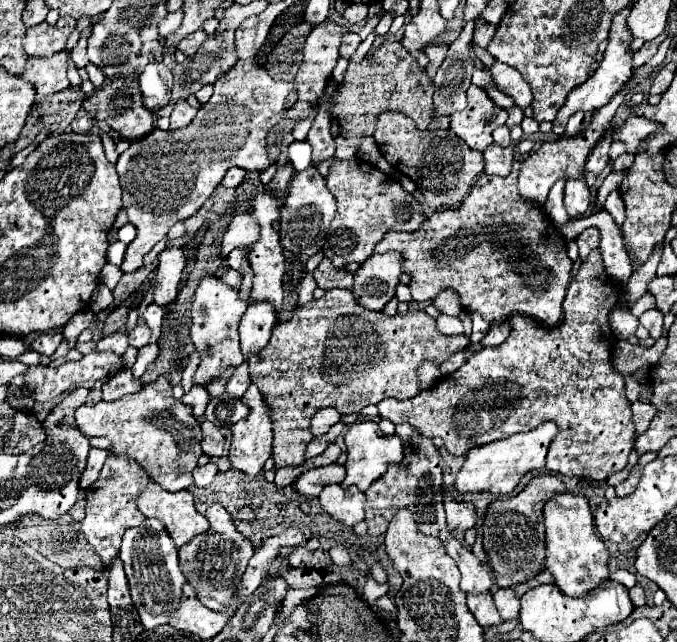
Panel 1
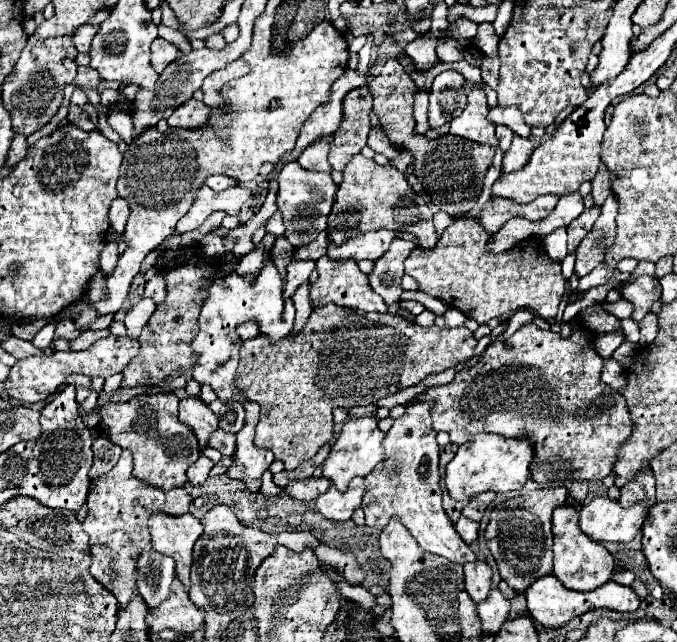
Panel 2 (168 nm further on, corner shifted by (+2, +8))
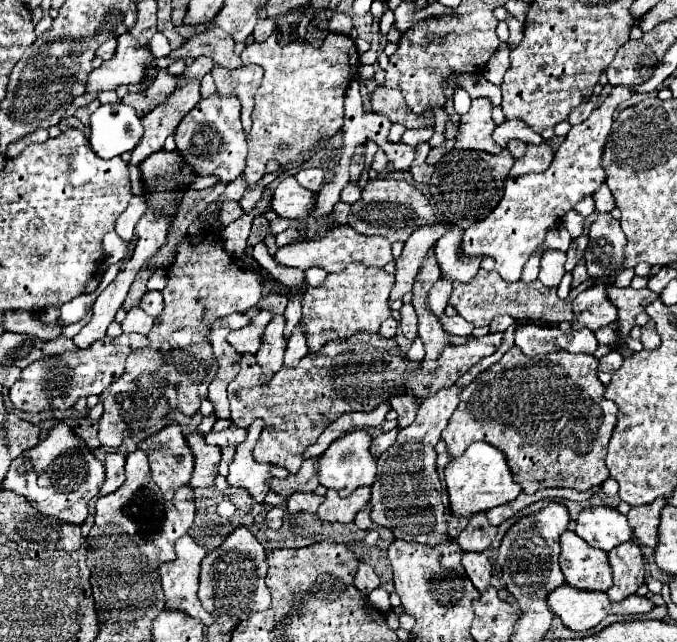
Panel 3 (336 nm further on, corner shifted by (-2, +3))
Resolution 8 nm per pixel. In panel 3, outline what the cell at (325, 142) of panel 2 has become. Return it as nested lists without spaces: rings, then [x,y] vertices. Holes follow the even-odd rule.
[[[314,167],[314,169],[300,169],[298,175],[296,175],[296,179],[298,179],[298,183],[304,189],[318,191],[320,185],[322,185],[322,181],[324,181],[324,171],[318,169],[318,167]]]

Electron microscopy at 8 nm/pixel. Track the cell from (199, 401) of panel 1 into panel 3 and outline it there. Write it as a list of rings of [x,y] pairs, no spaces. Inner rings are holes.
[[[190,433],[186,437],[188,447],[194,455],[194,471],[190,477],[190,487],[212,487],[214,479],[218,475],[218,463],[220,463],[220,449],[214,449],[204,443],[204,435]]]

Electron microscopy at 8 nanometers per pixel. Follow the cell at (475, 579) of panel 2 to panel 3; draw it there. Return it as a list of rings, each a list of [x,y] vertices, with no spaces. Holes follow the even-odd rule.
[[[464,553],[462,555],[462,565],[466,569],[466,575],[474,583],[474,587],[482,593],[490,585],[492,577],[492,565],[484,553]]]

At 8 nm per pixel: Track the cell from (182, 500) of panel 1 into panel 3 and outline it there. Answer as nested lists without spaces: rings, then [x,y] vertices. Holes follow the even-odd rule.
[[[184,535],[182,539],[176,541],[176,559],[162,563],[160,565],[160,577],[162,577],[162,589],[166,595],[166,607],[174,609],[174,611],[182,611],[190,617],[200,619],[204,625],[212,625],[214,617],[200,605],[198,599],[198,577],[200,577],[200,563],[206,557],[204,547],[200,547],[196,543],[196,539],[192,539],[190,535]]]

